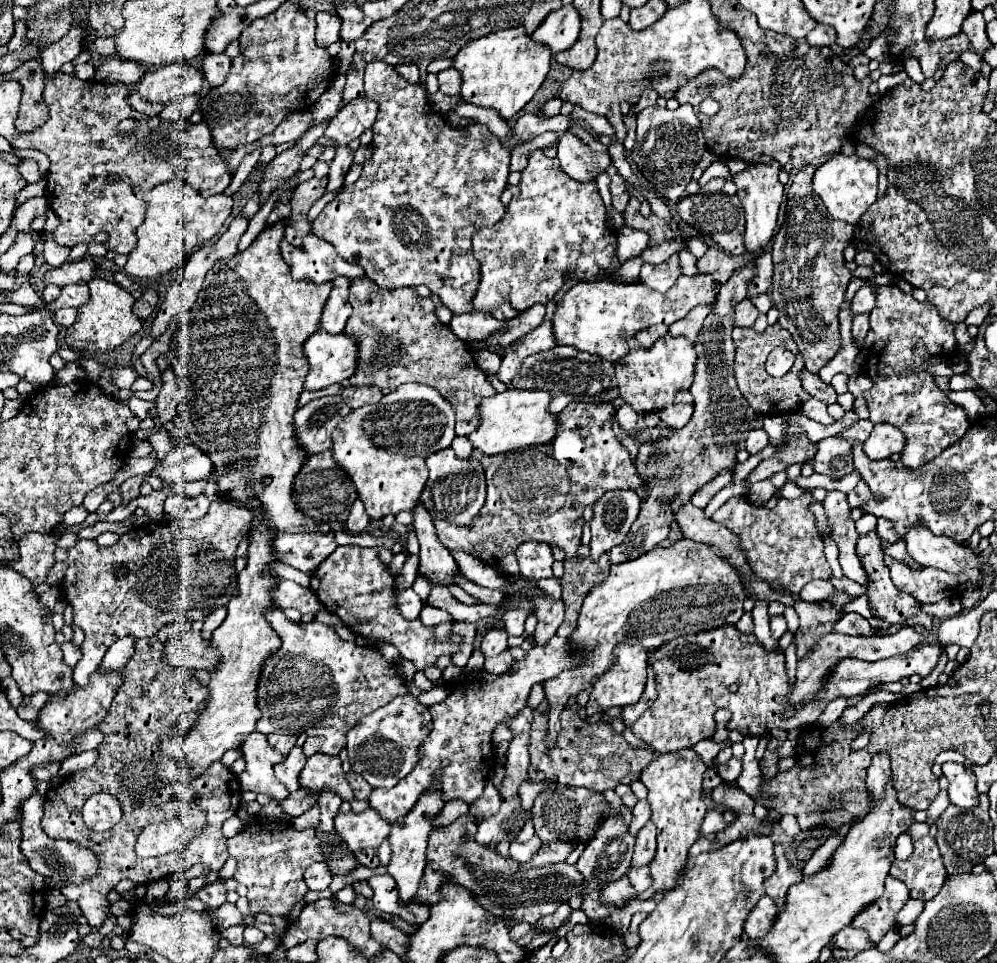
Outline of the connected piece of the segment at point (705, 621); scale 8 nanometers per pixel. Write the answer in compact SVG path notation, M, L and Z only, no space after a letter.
M681 539L667 549L651 549L649 553L621 565L611 565L609 577L595 587L583 601L579 625L571 641L585 653L585 663L563 671L555 679L543 681L547 701L551 703L547 741L559 735L559 715L571 695L579 695L607 667L611 667L613 647L621 641L641 643L655 651L671 639L697 635L723 625L735 625L743 615L745 591L729 563L719 559L705 543Z

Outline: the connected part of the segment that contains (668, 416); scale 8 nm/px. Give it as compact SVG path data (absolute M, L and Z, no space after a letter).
M683 403L669 405L669 407L665 407L665 409L659 413L659 417L661 417L661 421L663 421L665 425L677 427L677 429L679 429L679 427L685 427L685 423L689 423L691 415L693 415L693 405L683 405Z

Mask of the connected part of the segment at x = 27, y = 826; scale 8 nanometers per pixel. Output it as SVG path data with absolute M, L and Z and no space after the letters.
M33 793L21 807L21 831L23 831L23 839L21 839L21 851L23 855L29 859L29 865L33 871L37 871L43 877L51 877L53 885L59 889L61 883L65 879L69 879L69 883L83 883L85 879L93 877L99 873L99 857L95 853L91 853L89 849L81 847L79 843L67 841L67 839L51 839L47 837L47 833L41 829L41 817L43 817L43 797L39 793Z

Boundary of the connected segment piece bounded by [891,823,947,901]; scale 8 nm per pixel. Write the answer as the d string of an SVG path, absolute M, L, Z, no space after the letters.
M913 823L909 835L913 837L915 851L911 859L895 861L891 867L891 875L907 883L911 899L929 901L939 893L947 873L937 843L929 835L927 823Z

